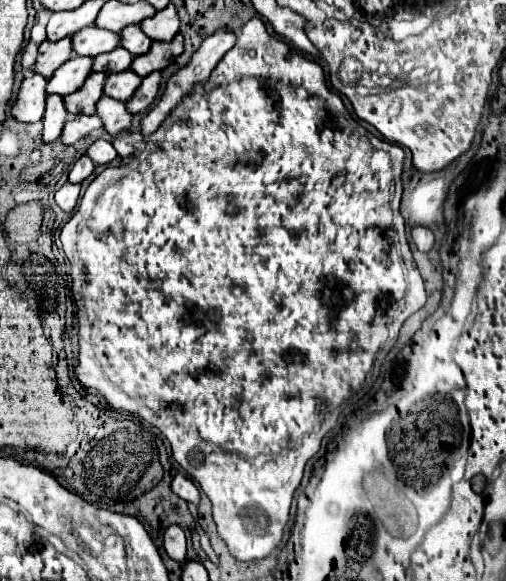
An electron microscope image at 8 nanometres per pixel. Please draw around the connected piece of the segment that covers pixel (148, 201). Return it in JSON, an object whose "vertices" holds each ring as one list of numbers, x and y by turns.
{"vertices":[[253,18,251,22,247,22,239,34,237,34,237,42,235,46,221,58,221,62,215,66,215,70,211,72,211,76,207,78,207,82,199,82,193,86,193,90,181,100,181,104,177,108,171,110,171,114,165,118,165,122,159,126,159,130,155,134,149,136,147,140,147,148,125,168,105,168,93,182,91,186,85,190,79,210,73,214,73,218,63,226,61,230,61,242,63,242,63,252,67,256,67,260,71,262,71,292,73,292,73,300,77,306,77,338,79,338,79,362,75,366,75,374,79,378,79,382,85,388,97,390,103,394,103,398,111,404,111,408,115,410,125,410,131,414,139,414,143,416,149,424,157,426,169,440,171,448,173,448,173,458,175,462,199,484,199,488,207,494,207,498,213,504,213,520,217,524,217,532,219,536,225,540,225,544,229,546,229,552,237,558,237,560,259,560,265,558,279,542,281,542,281,534,283,534,283,526,289,520,289,506,293,500,293,492,297,490,301,478,303,478,304,468,309,458,313,457,320,449,323,437,332,430,342,411,342,404,351,397,355,392,362,388,368,390,376,381,380,374,380,367,392,349,399,331,411,314,417,312,421,306,425,305,425,287,424,281,419,270,414,262,409,243,406,237,405,221,400,213,400,203,403,194,402,171,403,158,405,152,403,147,385,140,371,140,367,130,347,112,347,108,343,106,343,100,331,92,325,84,323,78,323,70,317,62,305,58,299,50,295,50,291,44,273,38,263,22,259,18]]}

